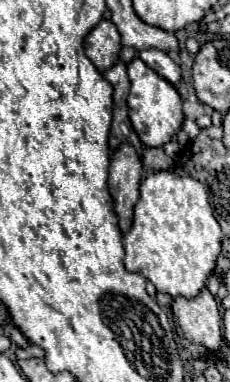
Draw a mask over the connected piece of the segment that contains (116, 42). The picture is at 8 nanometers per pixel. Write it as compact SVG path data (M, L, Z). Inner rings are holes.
M102 19L84 39L84 51L98 71L106 71L108 67L112 67L120 57L120 49L120 33L116 25L106 19Z

